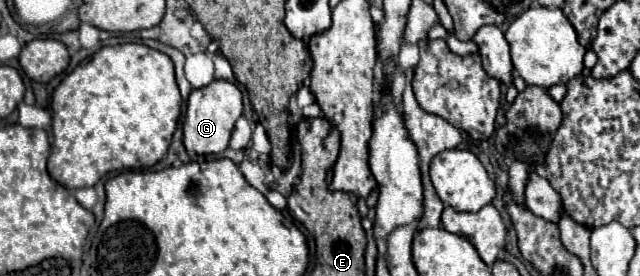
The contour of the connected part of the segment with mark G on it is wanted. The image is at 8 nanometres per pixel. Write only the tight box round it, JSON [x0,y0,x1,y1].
[183,80,242,160]

